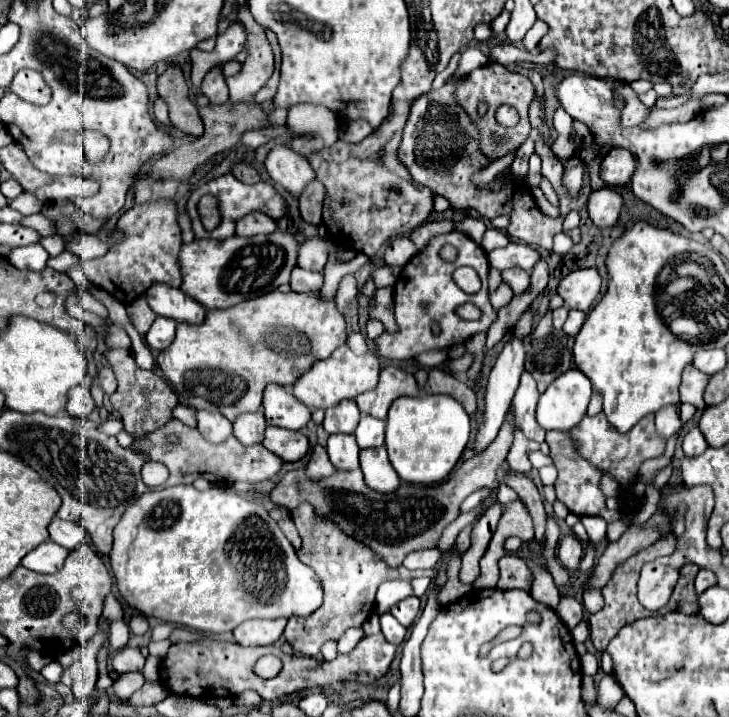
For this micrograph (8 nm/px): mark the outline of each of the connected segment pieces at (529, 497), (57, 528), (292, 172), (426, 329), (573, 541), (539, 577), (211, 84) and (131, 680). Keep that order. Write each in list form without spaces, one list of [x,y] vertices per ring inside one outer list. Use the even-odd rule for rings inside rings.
[[[507,472],[505,484],[511,486],[511,488],[519,494],[521,502],[525,504],[527,512],[529,512],[531,518],[533,518],[535,540],[537,540],[537,542],[543,542],[543,538],[545,538],[547,514],[545,514],[545,508],[543,508],[543,502],[541,502],[541,496],[539,496],[535,484],[533,484],[527,476],[513,476],[513,472]]]
[[[57,516],[49,524],[49,534],[51,534],[53,542],[57,542],[59,546],[63,546],[67,550],[77,548],[85,540],[85,530],[81,526],[77,526],[75,522],[61,520]]]
[[[275,146],[265,160],[265,168],[271,180],[291,192],[295,198],[299,198],[307,184],[315,180],[309,160],[297,156],[297,152],[293,152],[289,146]]]
[[[449,232],[449,234],[443,234],[443,236],[435,236],[429,242],[429,248],[425,248],[425,252],[415,254],[409,260],[409,264],[401,270],[401,274],[403,274],[403,278],[397,278],[395,294],[393,294],[395,296],[395,320],[397,320],[399,332],[397,334],[383,332],[375,340],[377,354],[383,356],[383,358],[411,360],[419,352],[427,352],[427,350],[433,350],[433,348],[449,348],[453,344],[461,344],[467,338],[471,338],[473,334],[487,330],[491,326],[491,322],[497,318],[497,312],[489,304],[489,296],[487,296],[487,276],[489,276],[487,254],[479,244],[475,244],[469,236],[465,236],[461,232]],[[445,244],[451,244],[451,246],[457,248],[457,258],[453,262],[447,262],[439,256],[439,252]],[[459,266],[471,266],[471,268],[477,270],[479,278],[483,278],[483,286],[477,294],[465,294],[453,282],[453,272]],[[467,302],[481,308],[481,312],[483,312],[481,320],[469,322],[469,320],[461,320],[455,314],[455,308],[463,306]],[[433,324],[439,324],[439,328],[441,328],[441,332],[437,336],[431,332]]]
[[[563,536],[559,540],[559,548],[557,548],[557,556],[561,560],[561,564],[567,568],[567,570],[577,570],[579,566],[579,560],[583,556],[583,544],[573,536]]]
[[[525,556],[525,560],[527,560],[527,564],[529,564],[531,572],[533,572],[533,586],[531,586],[533,600],[537,600],[537,602],[549,606],[551,610],[555,610],[557,604],[559,604],[561,594],[559,594],[557,586],[553,584],[553,578],[549,576],[549,572],[541,564],[537,564],[533,560],[533,556]]]
[[[215,64],[207,76],[205,76],[205,94],[213,96],[213,104],[225,104],[229,100],[229,92],[227,92],[227,84],[223,80],[223,72],[221,72],[223,64]]]
[[[131,672],[131,674],[121,674],[121,678],[115,680],[113,684],[113,694],[121,700],[129,700],[135,690],[139,690],[145,684],[145,676],[141,672]]]

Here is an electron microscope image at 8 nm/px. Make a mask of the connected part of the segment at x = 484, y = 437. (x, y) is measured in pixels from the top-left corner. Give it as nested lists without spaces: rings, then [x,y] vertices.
[[[511,338],[503,352],[499,354],[491,374],[489,374],[489,382],[487,382],[487,390],[485,390],[485,414],[483,414],[483,422],[477,430],[477,438],[475,438],[475,444],[473,444],[473,452],[475,454],[481,454],[495,438],[497,438],[497,432],[507,416],[507,410],[511,406],[511,398],[515,396],[515,390],[519,388],[519,378],[523,374],[523,364],[525,364],[525,348],[523,348],[523,342],[517,340],[517,338]]]

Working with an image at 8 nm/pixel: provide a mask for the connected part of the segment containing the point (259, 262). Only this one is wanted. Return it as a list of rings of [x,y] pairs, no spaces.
[[[283,228],[249,238],[231,236],[227,240],[193,240],[191,244],[183,244],[179,252],[183,276],[181,290],[209,310],[231,308],[289,284],[291,270],[297,266],[299,246],[301,242]]]

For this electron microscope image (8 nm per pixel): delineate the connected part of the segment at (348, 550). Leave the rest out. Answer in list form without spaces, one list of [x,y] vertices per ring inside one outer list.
[[[301,504],[299,508],[291,510],[291,520],[295,522],[303,546],[297,552],[299,560],[315,570],[315,574],[321,578],[323,584],[323,604],[309,616],[293,616],[289,618],[289,624],[283,632],[285,640],[291,644],[295,654],[319,658],[321,646],[329,640],[339,640],[347,628],[359,628],[369,614],[373,612],[375,604],[375,592],[377,588],[387,580],[413,580],[417,576],[429,576],[435,578],[435,570],[407,570],[401,568],[387,568],[387,564],[377,558],[369,548],[363,544],[353,544],[343,532],[337,532],[333,524],[327,520],[321,520],[313,514],[311,504]]]

